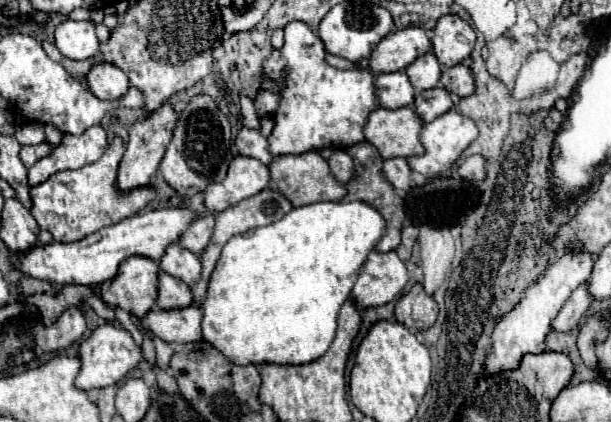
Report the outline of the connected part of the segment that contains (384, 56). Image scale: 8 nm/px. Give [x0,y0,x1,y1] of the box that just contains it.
[370,26,432,72]

